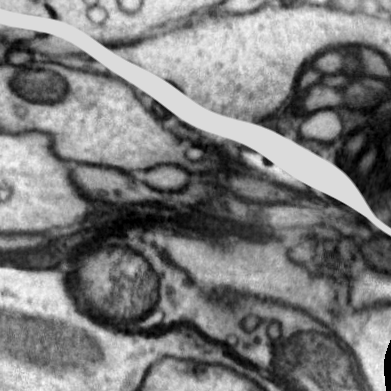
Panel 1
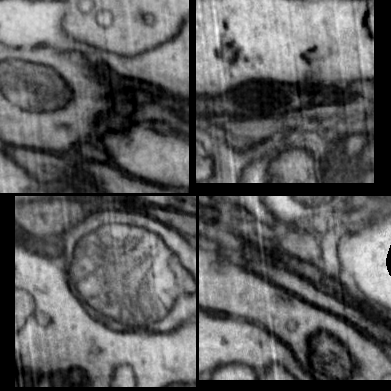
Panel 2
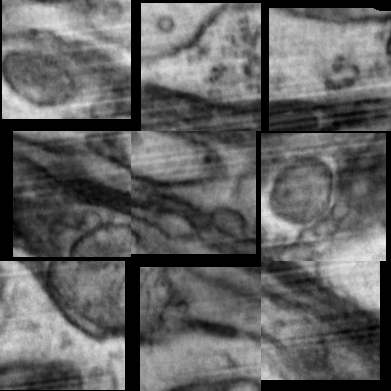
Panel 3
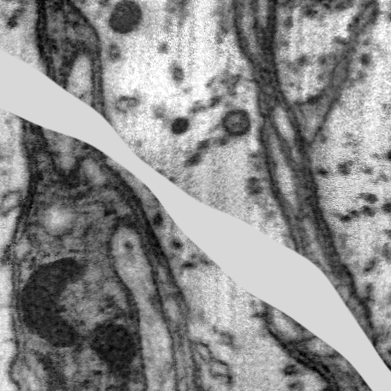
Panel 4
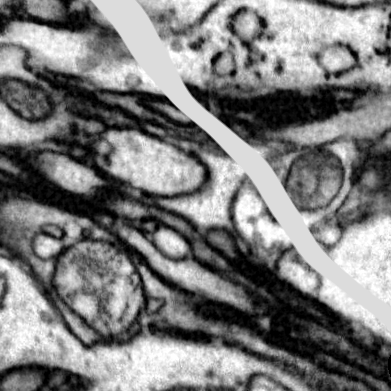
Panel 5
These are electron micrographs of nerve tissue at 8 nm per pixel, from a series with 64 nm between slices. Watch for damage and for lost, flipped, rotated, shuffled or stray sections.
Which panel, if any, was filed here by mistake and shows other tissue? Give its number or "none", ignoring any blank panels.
4

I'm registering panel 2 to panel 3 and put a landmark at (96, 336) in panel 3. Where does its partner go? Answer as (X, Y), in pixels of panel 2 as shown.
(116, 333)

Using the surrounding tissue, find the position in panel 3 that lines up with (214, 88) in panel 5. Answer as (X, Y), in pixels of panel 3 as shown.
(216, 97)

